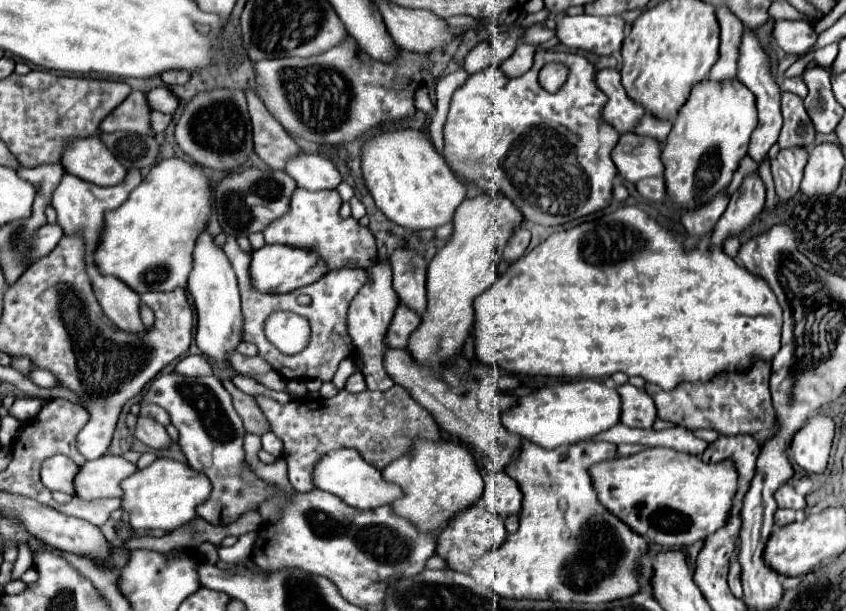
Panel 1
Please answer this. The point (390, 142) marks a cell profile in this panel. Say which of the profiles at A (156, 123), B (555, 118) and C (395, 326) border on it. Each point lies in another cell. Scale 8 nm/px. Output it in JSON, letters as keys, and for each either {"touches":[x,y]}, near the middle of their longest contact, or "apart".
{"A":"apart","B":{"touches":[451,169]},"C":"apart"}

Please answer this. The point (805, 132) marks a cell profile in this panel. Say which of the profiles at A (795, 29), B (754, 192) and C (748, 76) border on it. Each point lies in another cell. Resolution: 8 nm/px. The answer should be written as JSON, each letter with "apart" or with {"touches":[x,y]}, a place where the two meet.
{"A":"apart","B":"apart","C":{"touches":[782,116]}}

